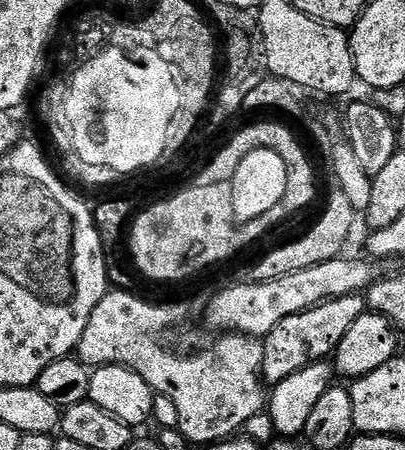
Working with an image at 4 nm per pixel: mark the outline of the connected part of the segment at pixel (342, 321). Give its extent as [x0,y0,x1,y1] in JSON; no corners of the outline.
[262,294,365,386]

